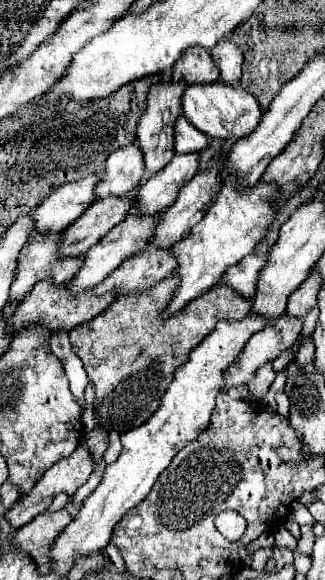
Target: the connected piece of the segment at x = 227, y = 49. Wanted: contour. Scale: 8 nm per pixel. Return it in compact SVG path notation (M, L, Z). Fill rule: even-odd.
M222 39L214 49L210 49L214 63L220 69L220 81L224 85L236 85L240 81L242 51L230 39Z

